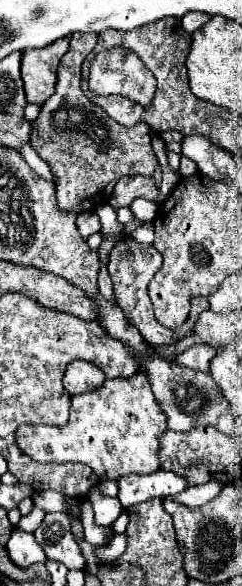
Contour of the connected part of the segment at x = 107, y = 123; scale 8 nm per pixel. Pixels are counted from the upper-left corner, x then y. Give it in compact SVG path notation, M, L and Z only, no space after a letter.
M77 33L71 37L71 49L63 55L57 71L55 93L41 105L41 113L33 121L31 147L51 167L57 205L63 213L95 211L97 205L111 197L121 177L149 177L159 165L151 147L149 125L143 121L133 127L117 125L101 107L85 97L81 89L81 63L93 51L95 43L97 35L93 33Z

